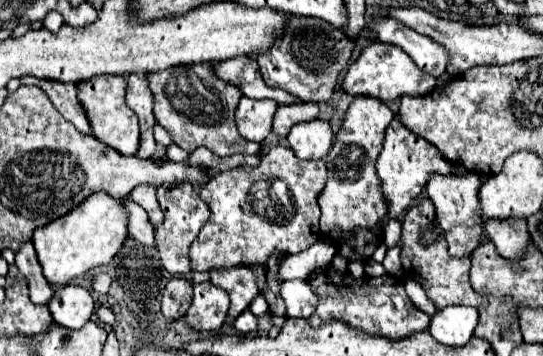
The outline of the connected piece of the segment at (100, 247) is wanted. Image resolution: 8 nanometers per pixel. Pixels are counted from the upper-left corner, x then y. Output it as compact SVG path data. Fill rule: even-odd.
M96 192L66 216L52 220L50 224L46 224L46 228L34 230L32 244L36 248L36 256L46 280L50 284L64 286L90 268L108 264L118 254L126 236L126 210L122 202L114 200L106 192Z

